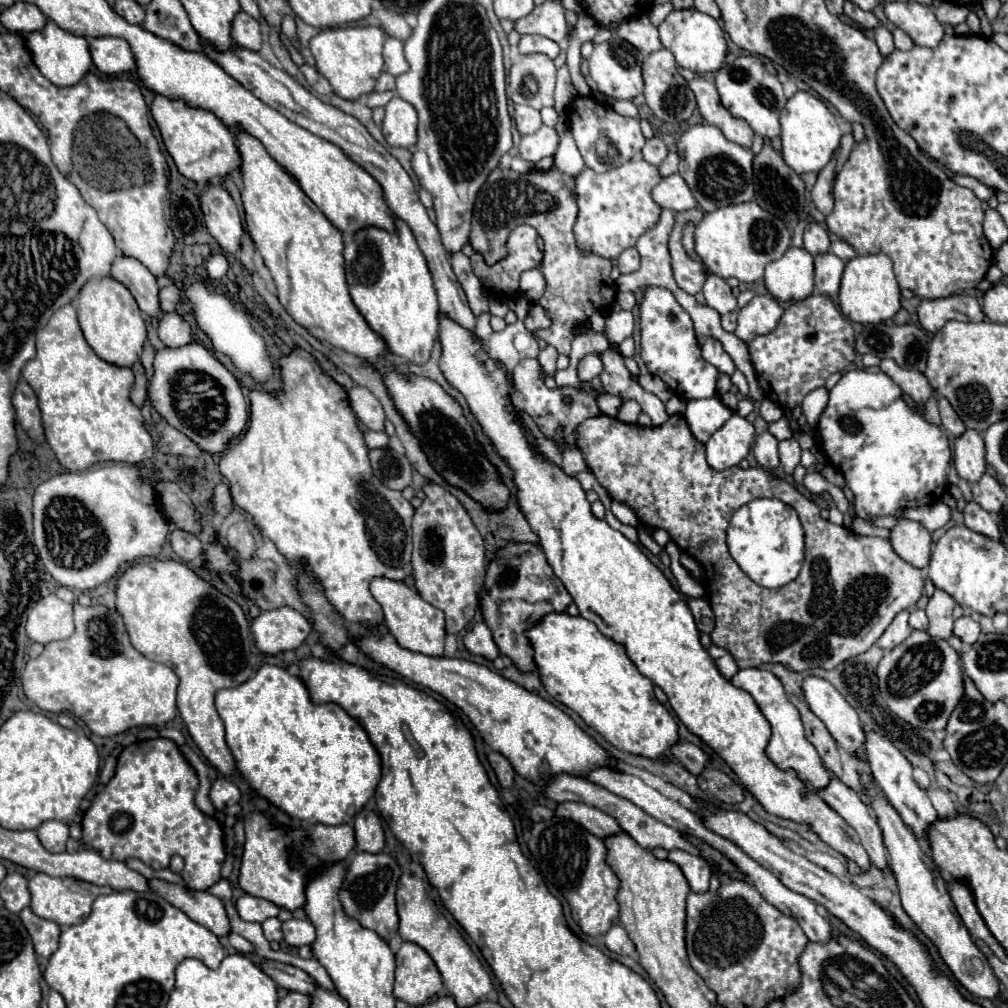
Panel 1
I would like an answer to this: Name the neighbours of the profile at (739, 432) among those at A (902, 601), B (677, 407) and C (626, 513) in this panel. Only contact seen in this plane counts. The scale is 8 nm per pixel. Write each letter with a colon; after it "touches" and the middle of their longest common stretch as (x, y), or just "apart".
A: touches (713, 467)
B: apart
C: apart

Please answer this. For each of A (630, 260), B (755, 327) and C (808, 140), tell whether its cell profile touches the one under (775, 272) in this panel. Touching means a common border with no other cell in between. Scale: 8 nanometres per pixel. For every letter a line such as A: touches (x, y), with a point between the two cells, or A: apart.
A: apart
B: touches (774, 298)
C: apart

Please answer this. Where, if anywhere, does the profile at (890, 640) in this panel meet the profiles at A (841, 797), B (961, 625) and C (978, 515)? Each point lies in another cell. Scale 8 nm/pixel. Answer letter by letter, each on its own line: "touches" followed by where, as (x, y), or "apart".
A: apart
B: apart
C: apart

